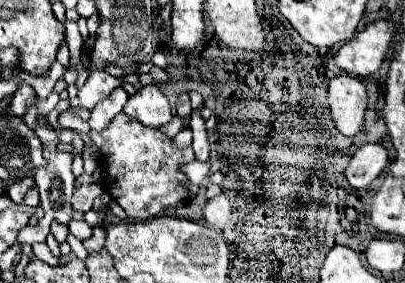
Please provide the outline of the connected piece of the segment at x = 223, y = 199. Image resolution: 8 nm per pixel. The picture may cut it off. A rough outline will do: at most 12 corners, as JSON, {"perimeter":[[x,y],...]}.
{"perimeter":[[225,192],[211,198],[203,218],[217,230],[227,226],[233,204]]}

